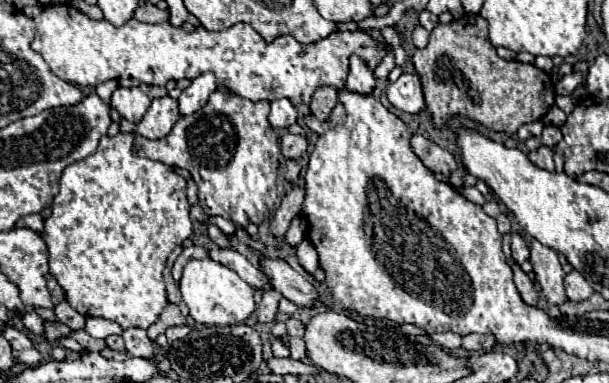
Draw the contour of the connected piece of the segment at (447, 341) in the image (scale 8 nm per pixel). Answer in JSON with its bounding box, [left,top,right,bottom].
[431,332,463,350]

